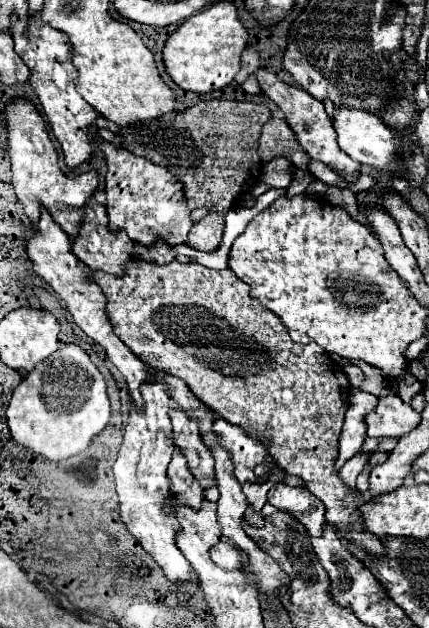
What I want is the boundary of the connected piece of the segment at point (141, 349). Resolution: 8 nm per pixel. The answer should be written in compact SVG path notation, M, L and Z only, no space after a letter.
M138 259L127 263L126 269L126 275L122 277L102 275L102 271L90 271L90 277L102 287L108 299L106 313L116 335L130 347L130 351L140 359L146 359L150 367L180 377L198 399L218 411L218 415L232 425L242 427L248 435L270 429L270 455L280 467L284 467L284 471L298 475L304 481L304 487L326 505L326 521L334 523L342 535L346 535L346 527L362 527L358 505L362 505L364 497L346 491L340 475L334 471L338 459L338 437L352 393L342 367L316 343L314 347L296 345L286 335L286 327L282 327L278 317L272 311L266 311L258 299L252 299L246 283L242 283L230 269L216 271L200 263L184 265L178 261L158 267Z

